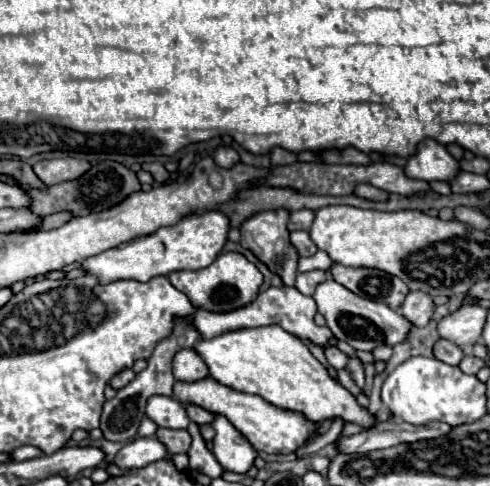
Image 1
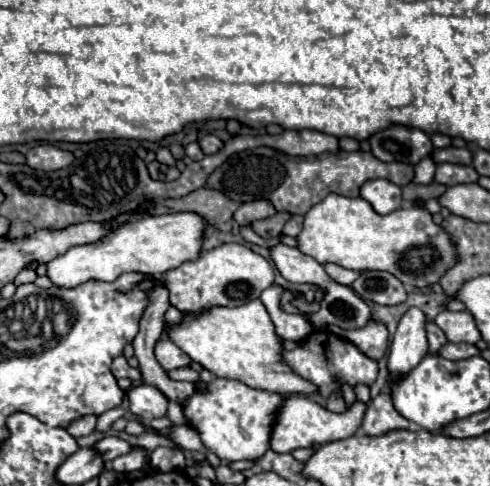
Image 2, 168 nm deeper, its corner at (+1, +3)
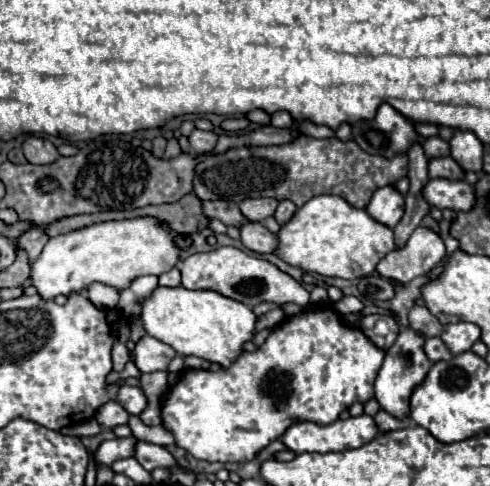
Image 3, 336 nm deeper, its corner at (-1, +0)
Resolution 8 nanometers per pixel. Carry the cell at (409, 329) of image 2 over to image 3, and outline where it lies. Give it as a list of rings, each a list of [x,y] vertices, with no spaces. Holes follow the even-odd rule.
[[[412,328],[402,330],[398,334],[396,342],[388,348],[386,358],[376,374],[376,380],[374,380],[374,390],[378,394],[376,400],[382,406],[382,410],[392,414],[394,418],[406,420],[410,416],[410,396],[412,396],[414,388],[418,388],[426,380],[426,374],[430,372],[430,368],[432,368],[432,362],[424,354],[422,336],[418,336]]]

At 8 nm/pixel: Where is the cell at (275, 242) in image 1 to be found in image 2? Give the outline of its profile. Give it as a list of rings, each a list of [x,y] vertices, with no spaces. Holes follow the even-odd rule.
[[[250,201],[250,203],[240,205],[240,209],[234,213],[234,221],[240,227],[250,227],[254,221],[268,219],[274,213],[276,213],[276,209],[270,201]]]

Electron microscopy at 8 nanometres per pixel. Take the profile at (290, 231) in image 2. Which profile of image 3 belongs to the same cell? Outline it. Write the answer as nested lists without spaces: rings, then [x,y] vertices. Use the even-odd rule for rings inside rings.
[[[280,200],[278,208],[274,212],[274,218],[278,224],[286,224],[286,220],[290,220],[290,216],[294,216],[294,212],[296,212],[296,206],[290,200]]]

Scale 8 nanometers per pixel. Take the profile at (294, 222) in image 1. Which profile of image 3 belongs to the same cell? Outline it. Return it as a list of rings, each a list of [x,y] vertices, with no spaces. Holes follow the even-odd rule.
[[[206,200],[206,202],[202,202],[202,212],[208,218],[216,218],[216,220],[224,222],[226,226],[240,228],[246,222],[246,218],[242,216],[238,204],[228,202],[228,200]]]

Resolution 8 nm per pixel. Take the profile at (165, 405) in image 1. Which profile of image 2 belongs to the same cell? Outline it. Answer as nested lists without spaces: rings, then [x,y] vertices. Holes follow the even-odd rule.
[[[138,385],[128,393],[130,411],[142,421],[152,421],[156,417],[168,415],[168,399],[154,385]]]

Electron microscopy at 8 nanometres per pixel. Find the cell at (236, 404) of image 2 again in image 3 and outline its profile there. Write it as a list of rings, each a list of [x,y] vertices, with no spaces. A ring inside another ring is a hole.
[[[330,302],[306,308],[282,320],[254,352],[244,352],[228,368],[220,370],[180,370],[180,378],[168,388],[160,404],[162,424],[174,436],[174,442],[194,458],[208,462],[248,462],[280,438],[292,424],[308,420],[326,426],[338,420],[342,410],[354,402],[366,404],[374,398],[374,376],[382,366],[386,350],[372,344],[366,334],[352,324],[346,324],[342,314]]]

